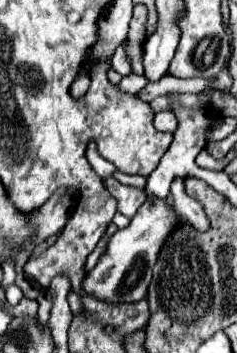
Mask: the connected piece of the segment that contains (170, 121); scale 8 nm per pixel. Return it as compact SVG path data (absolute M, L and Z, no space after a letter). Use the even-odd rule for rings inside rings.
M159 111L155 113L153 124L158 131L173 133L177 128L178 121L172 111Z

